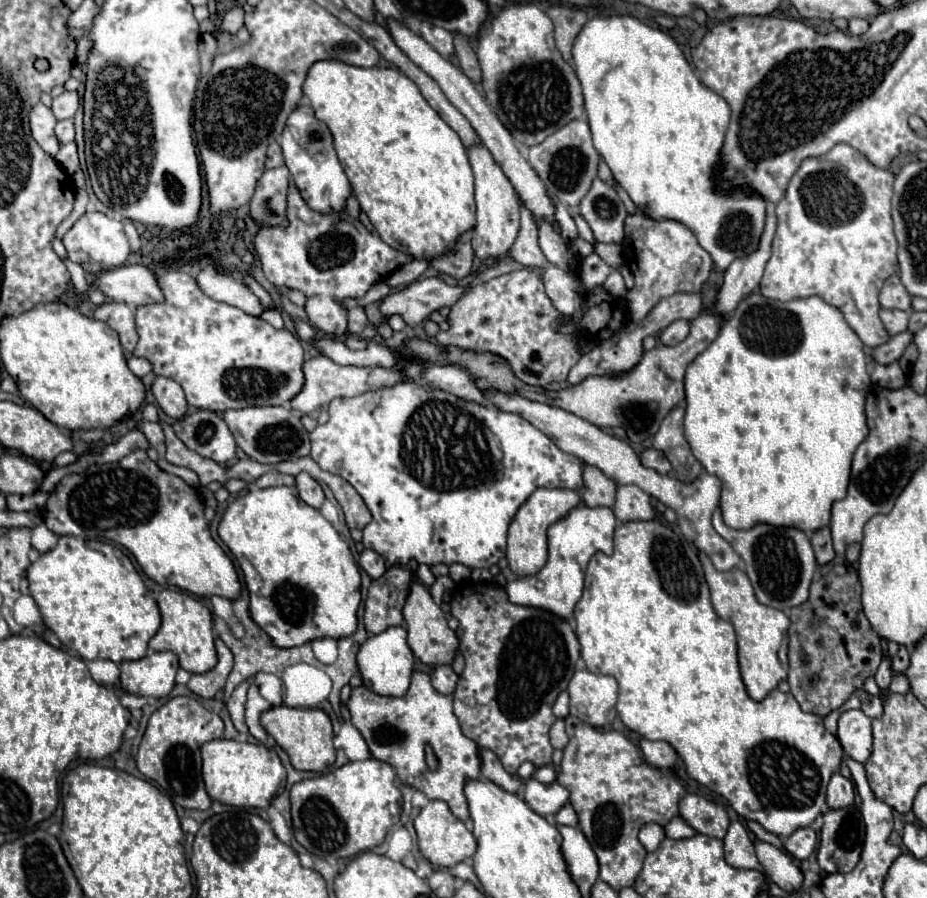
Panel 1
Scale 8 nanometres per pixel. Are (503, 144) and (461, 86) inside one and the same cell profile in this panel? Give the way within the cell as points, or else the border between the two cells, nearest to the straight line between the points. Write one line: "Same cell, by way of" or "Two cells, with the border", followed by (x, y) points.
Same cell, by way of (504, 143), (486, 113)

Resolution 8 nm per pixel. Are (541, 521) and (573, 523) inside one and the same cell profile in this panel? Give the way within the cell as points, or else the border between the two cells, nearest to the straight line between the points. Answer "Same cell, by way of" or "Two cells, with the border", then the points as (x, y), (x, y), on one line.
Two cells, with the border (518, 578), (533, 577), (533, 575), (537, 575), (543, 569), (548, 559), (547, 531), (549, 527), (569, 515), (575, 507), (579, 507), (582, 504)

